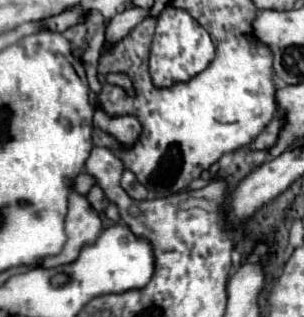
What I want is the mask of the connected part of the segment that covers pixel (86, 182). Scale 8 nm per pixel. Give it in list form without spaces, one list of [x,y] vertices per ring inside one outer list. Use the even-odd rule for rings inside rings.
[[[81,173],[81,175],[77,175],[77,179],[73,183],[73,189],[77,193],[81,193],[81,195],[87,195],[93,185],[95,185],[95,179],[91,175],[87,175],[87,173]]]

